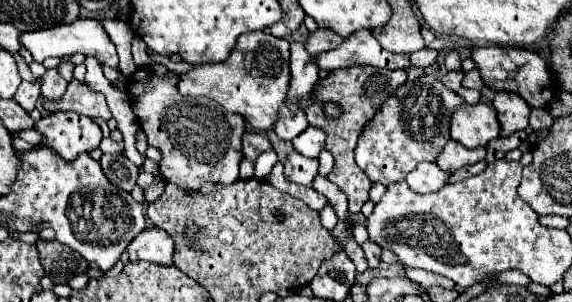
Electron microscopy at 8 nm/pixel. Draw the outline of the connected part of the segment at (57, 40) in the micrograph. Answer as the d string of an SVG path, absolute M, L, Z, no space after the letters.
M77 18L75 22L71 24L61 24L61 26L53 26L49 30L37 30L37 32L31 32L31 34L21 34L19 36L19 42L21 46L25 46L31 56L37 60L37 62L43 62L45 58L63 58L63 56L71 56L75 52L79 54L85 54L85 56L93 56L97 58L101 64L109 64L113 68L117 68L117 50L115 50L115 44L111 42L109 34L105 32L105 28L101 26L99 20L93 20L93 18Z

